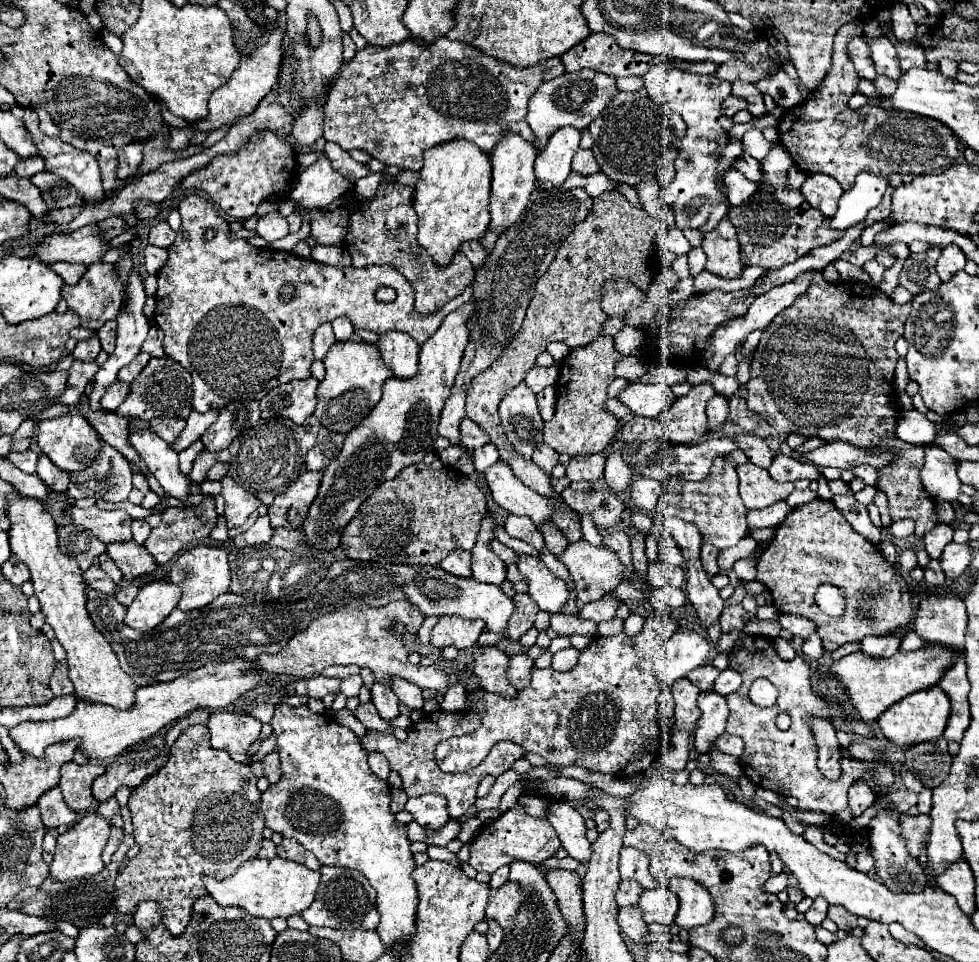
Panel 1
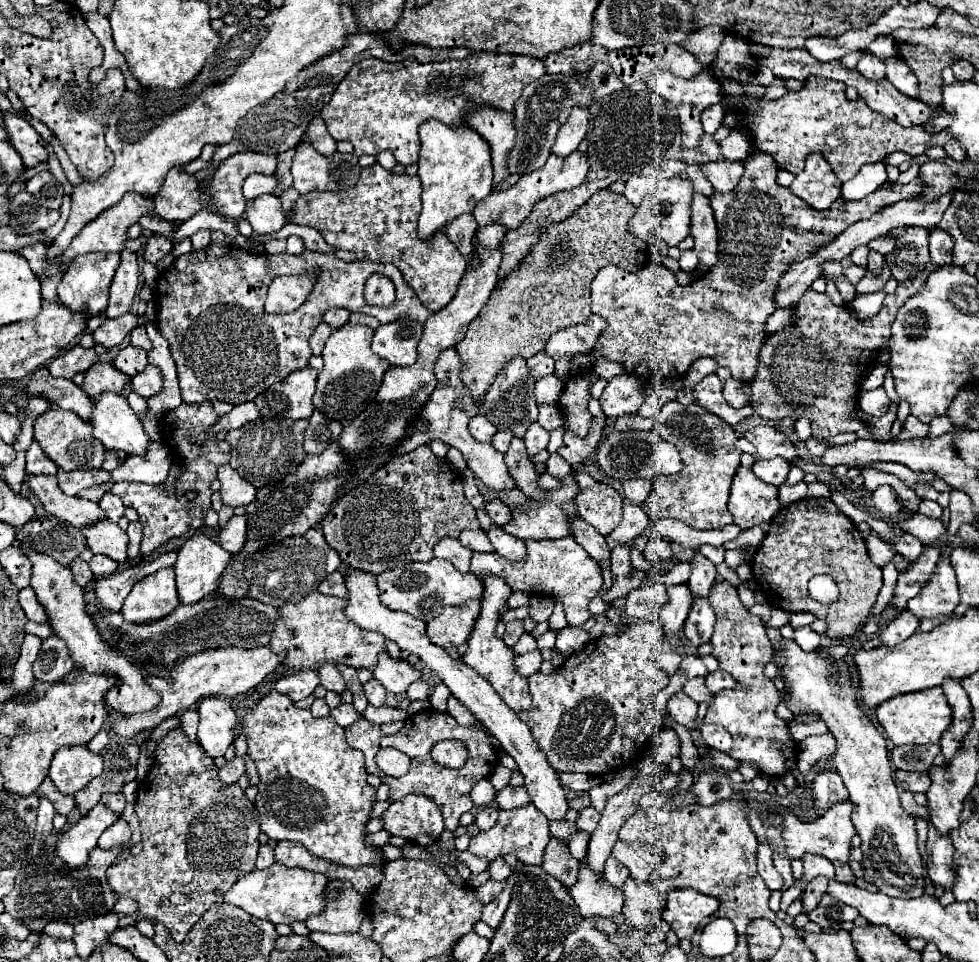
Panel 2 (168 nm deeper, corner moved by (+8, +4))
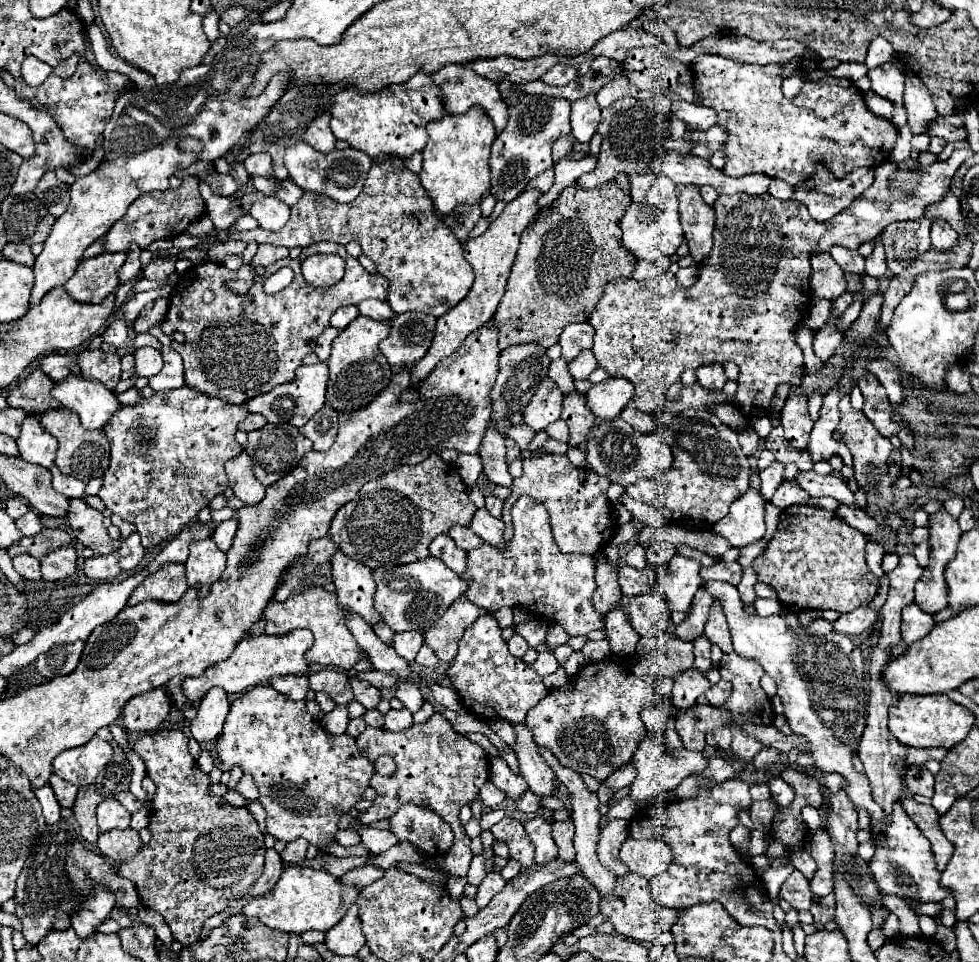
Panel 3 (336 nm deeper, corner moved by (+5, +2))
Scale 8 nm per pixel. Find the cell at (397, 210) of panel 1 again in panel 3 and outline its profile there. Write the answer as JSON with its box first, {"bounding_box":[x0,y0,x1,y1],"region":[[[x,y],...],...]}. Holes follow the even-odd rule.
{"bounding_box":[173,160,475,318],"region":[[[389,160],[371,166],[361,194],[351,204],[339,204],[323,194],[303,192],[299,202],[291,208],[287,226],[279,232],[265,232],[263,228],[251,232],[213,228],[205,236],[179,234],[173,238],[173,246],[189,250],[211,238],[219,242],[241,240],[245,244],[257,242],[283,248],[305,248],[323,240],[337,244],[359,242],[363,254],[375,262],[377,272],[389,280],[387,304],[395,314],[415,310],[439,318],[467,296],[475,280],[473,268],[465,260],[463,244],[455,240],[455,234],[435,214],[431,198],[421,188],[419,176],[407,168],[393,170]]]}

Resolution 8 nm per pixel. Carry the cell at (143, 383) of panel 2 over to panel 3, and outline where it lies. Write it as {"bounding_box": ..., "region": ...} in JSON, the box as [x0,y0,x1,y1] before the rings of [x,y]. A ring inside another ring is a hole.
{"bounding_box":[149,334,185,392],"region":[[[161,334],[159,342],[163,344],[161,352],[163,352],[163,370],[149,378],[149,386],[155,390],[155,392],[167,392],[167,390],[173,390],[173,388],[181,388],[185,386],[185,380],[183,380],[183,360],[181,356],[171,348],[169,340],[165,334]]]}

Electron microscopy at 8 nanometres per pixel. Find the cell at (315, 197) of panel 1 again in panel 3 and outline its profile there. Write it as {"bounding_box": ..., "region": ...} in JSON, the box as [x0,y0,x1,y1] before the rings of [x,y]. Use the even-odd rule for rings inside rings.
{"bounding_box":[285,142,371,204],"region":[[[299,142],[291,148],[287,148],[285,166],[289,170],[289,178],[301,190],[319,192],[339,204],[349,204],[359,196],[359,192],[363,188],[363,182],[367,178],[369,168],[371,168],[371,158],[365,152],[359,152],[355,148],[345,148],[345,150],[333,148],[331,152],[325,154],[325,152],[317,152],[307,142]]]}

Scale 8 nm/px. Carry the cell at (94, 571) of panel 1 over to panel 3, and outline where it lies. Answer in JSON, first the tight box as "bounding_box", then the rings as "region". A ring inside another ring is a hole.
{"bounding_box":[41,546,75,580],"region":[[[63,546],[51,550],[47,556],[41,558],[41,570],[45,580],[65,580],[75,572],[75,548]]]}

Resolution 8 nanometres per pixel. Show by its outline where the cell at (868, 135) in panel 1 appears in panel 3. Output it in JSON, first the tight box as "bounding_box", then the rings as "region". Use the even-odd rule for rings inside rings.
{"bounding_box":[693,54,897,184],"region":[[[697,54],[693,60],[693,88],[697,96],[697,104],[709,106],[719,114],[719,126],[727,130],[727,140],[721,150],[727,156],[727,164],[723,170],[729,176],[745,176],[745,174],[765,174],[769,178],[785,180],[787,184],[799,184],[813,176],[815,164],[825,164],[831,174],[843,178],[847,172],[859,166],[875,168],[887,160],[897,140],[897,128],[885,120],[869,112],[865,106],[863,94],[854,83],[847,79],[823,78],[807,80],[805,86],[793,100],[787,100],[781,92],[781,70],[779,64],[741,64],[715,54]]]}

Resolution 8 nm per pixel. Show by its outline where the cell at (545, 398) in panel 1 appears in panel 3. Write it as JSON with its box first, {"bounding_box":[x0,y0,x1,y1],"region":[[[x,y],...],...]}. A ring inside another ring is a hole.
{"bounding_box":[545,420,569,442],"region":[[[557,420],[557,422],[549,424],[545,430],[547,430],[547,434],[549,434],[551,438],[555,438],[555,440],[559,440],[559,442],[567,442],[567,440],[569,440],[569,430],[567,430],[567,424],[565,424],[563,420]]]}

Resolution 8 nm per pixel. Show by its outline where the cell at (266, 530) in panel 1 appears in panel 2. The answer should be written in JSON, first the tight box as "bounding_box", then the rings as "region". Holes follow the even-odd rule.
{"bounding_box":[220,516,246,554],"region":[[[234,516],[224,530],[220,530],[220,546],[230,554],[238,554],[246,542],[246,516]]]}

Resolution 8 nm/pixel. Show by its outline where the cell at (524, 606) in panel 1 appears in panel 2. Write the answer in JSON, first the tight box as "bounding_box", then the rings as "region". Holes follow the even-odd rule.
{"bounding_box":[502,620,524,646],"region":[[[510,620],[510,622],[506,622],[506,632],[504,632],[502,640],[506,642],[506,646],[512,646],[520,638],[522,632],[524,632],[524,622],[522,620]]]}

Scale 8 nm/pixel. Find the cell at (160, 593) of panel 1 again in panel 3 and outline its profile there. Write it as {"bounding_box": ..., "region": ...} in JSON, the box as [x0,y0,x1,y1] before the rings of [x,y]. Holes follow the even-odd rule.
{"bounding_box":[129,564,187,606],"region":[[[163,564],[153,574],[149,574],[131,594],[129,604],[135,606],[149,598],[161,602],[177,602],[187,592],[185,566],[183,564]]]}

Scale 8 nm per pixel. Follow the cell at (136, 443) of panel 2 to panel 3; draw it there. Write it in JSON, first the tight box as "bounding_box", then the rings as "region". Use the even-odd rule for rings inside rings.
{"bounding_box":[51,374,121,430],"region":[[[69,374],[67,380],[55,382],[55,386],[51,388],[51,396],[61,406],[77,412],[81,418],[81,424],[87,430],[93,430],[93,428],[101,430],[111,418],[111,414],[107,416],[107,408],[121,406],[115,394],[103,388],[103,384],[75,374]]]}

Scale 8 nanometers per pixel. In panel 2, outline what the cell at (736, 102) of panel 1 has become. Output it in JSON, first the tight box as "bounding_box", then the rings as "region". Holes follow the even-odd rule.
{"bounding_box":[702,104,724,134],"region":[[[720,104],[708,106],[708,108],[702,112],[702,126],[704,126],[704,132],[714,134],[714,132],[720,128],[722,118],[724,118],[724,110],[722,110]]]}

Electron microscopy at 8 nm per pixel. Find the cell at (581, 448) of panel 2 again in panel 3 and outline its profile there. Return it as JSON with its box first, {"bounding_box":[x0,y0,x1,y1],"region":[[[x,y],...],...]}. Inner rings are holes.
{"bounding_box":[561,394,593,446],"region":[[[565,394],[563,396],[563,410],[561,410],[561,420],[569,426],[569,446],[581,446],[585,442],[589,428],[593,426],[593,412],[587,410],[583,394]]]}

